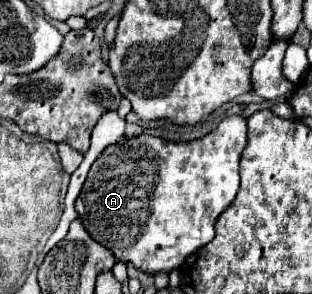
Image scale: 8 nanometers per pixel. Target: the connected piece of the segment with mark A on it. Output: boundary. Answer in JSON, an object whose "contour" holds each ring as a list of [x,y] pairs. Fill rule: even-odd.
{"contour":[[[238,114],[224,118],[216,130],[190,142],[168,142],[150,134],[140,134],[108,146],[92,164],[76,200],[76,212],[84,228],[98,244],[106,246],[116,260],[130,262],[142,272],[156,274],[178,268],[190,254],[214,238],[216,218],[230,206],[238,192],[238,166],[242,150],[246,148],[246,130],[246,118]]]}

